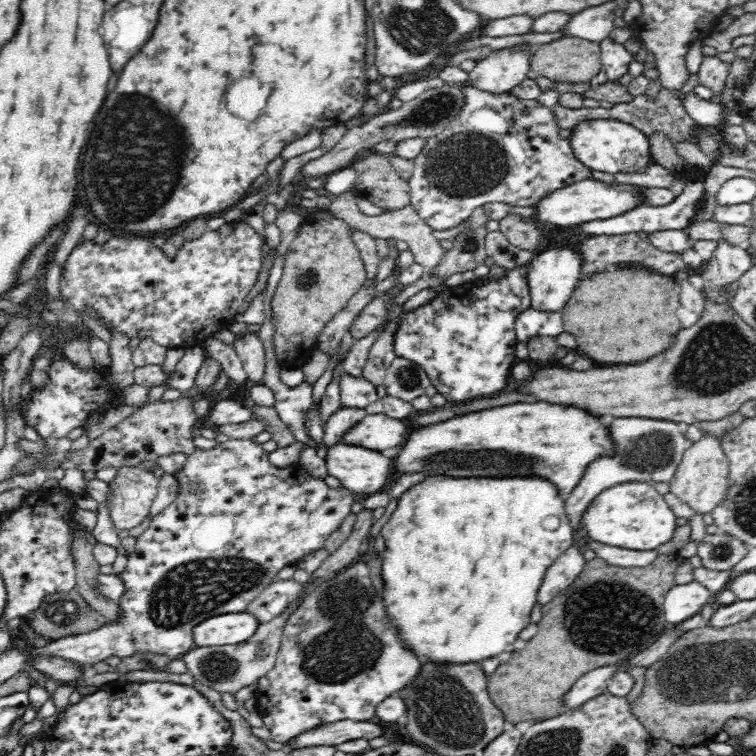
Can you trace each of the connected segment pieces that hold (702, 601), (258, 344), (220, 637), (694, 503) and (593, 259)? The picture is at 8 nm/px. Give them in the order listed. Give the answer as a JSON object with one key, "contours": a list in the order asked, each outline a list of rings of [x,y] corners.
{"contours":[[[[695,579],[687,584],[674,585],[668,590],[663,604],[669,627],[700,614],[702,607],[711,603],[713,597],[713,593]]],[[[245,332],[237,336],[231,346],[243,364],[247,379],[254,384],[261,384],[266,374],[266,354],[258,333]]],[[[246,611],[212,616],[191,629],[192,648],[223,647],[248,640],[258,621]]],[[[704,433],[684,452],[682,462],[676,470],[676,476],[670,482],[670,493],[690,505],[700,514],[711,512],[725,498],[729,488],[728,456],[721,445],[721,439],[712,433]]],[[[635,232],[627,234],[605,236],[597,235],[584,240],[580,246],[580,255],[582,255],[582,264],[584,274],[594,274],[594,272],[602,272],[602,270],[614,270],[622,264],[630,264],[632,266],[644,266],[650,270],[656,270],[658,274],[675,276],[686,268],[682,254],[676,252],[663,252],[649,244],[644,238],[640,238]]]]}

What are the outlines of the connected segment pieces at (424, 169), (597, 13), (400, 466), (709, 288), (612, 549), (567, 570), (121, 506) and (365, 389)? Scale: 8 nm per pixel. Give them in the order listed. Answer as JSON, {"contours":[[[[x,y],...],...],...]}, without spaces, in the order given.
{"contours":[[[[464,86],[463,87],[464,104],[462,108],[456,113],[456,116],[450,120],[446,130],[438,136],[433,136],[426,140],[424,148],[420,154],[413,158],[415,164],[414,172],[409,178],[409,193],[410,193],[410,206],[415,208],[419,217],[424,220],[432,230],[450,230],[466,222],[467,218],[471,216],[478,208],[484,207],[485,204],[494,204],[499,202],[508,207],[528,206],[534,204],[541,196],[547,195],[547,192],[558,190],[559,188],[567,187],[569,184],[574,184],[589,178],[591,169],[584,166],[572,152],[568,139],[560,139],[558,131],[560,128],[556,126],[551,107],[536,104],[536,100],[520,100],[511,93],[508,94],[488,94],[482,92],[477,88]]],[[[604,4],[604,6],[598,6],[598,8],[588,8],[588,10],[582,10],[578,12],[576,16],[572,16],[568,22],[559,30],[561,37],[574,37],[589,40],[590,42],[599,43],[606,40],[610,36],[610,32],[614,30],[614,24],[612,20],[615,17],[616,4]]],[[[510,404],[498,406],[482,412],[472,412],[466,416],[456,416],[446,422],[428,424],[408,433],[406,444],[402,444],[396,455],[390,459],[391,469],[398,476],[404,474],[424,474],[431,476],[450,476],[456,478],[472,478],[484,476],[542,476],[550,479],[564,497],[576,484],[579,484],[583,470],[588,462],[612,450],[612,440],[608,438],[606,426],[588,416],[578,408],[564,408],[558,404]]],[[[722,237],[715,241],[718,246],[710,258],[709,267],[702,272],[704,290],[702,296],[705,302],[708,299],[716,303],[726,303],[723,296],[719,296],[718,290],[724,284],[736,282],[742,274],[752,268],[751,256],[747,253],[746,246],[732,246]]],[[[588,542],[585,546],[596,558],[605,560],[617,567],[643,567],[650,564],[659,555],[655,550],[628,550],[619,546],[608,546],[601,542]]],[[[570,546],[552,566],[548,567],[537,592],[537,603],[540,606],[552,602],[555,596],[576,580],[586,562],[582,555],[578,548]]],[[[141,463],[117,469],[113,480],[107,483],[110,491],[106,496],[104,506],[106,506],[106,512],[108,512],[112,526],[118,533],[132,530],[144,522],[154,498],[157,497],[158,481],[159,478],[154,475],[152,470],[142,467]]],[[[343,374],[340,380],[341,406],[365,409],[368,404],[379,399],[376,387],[362,376]]]]}

